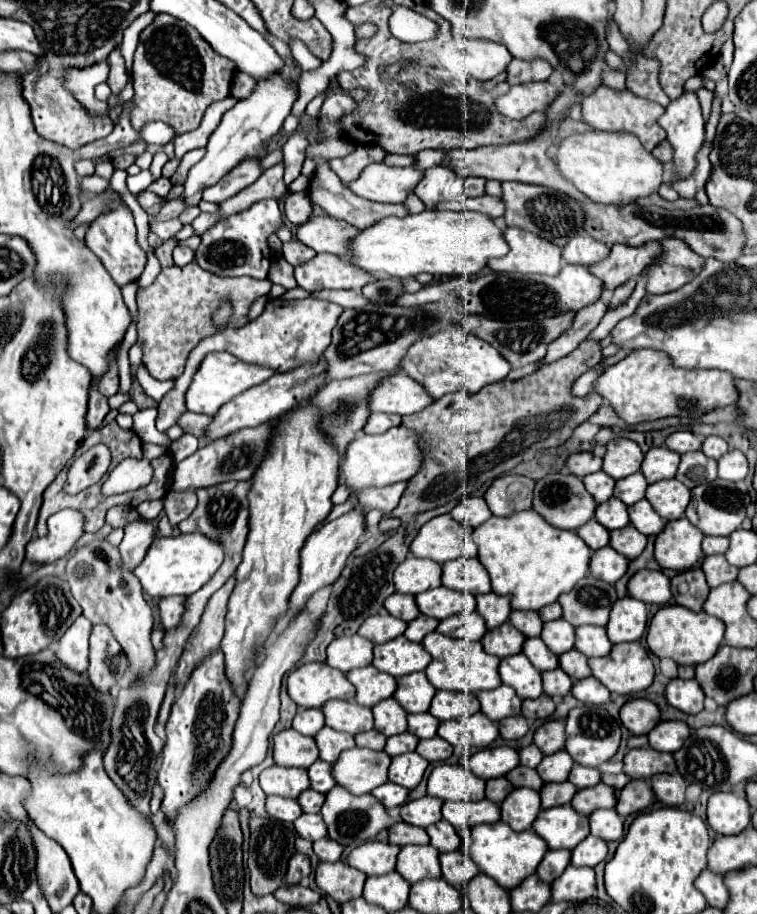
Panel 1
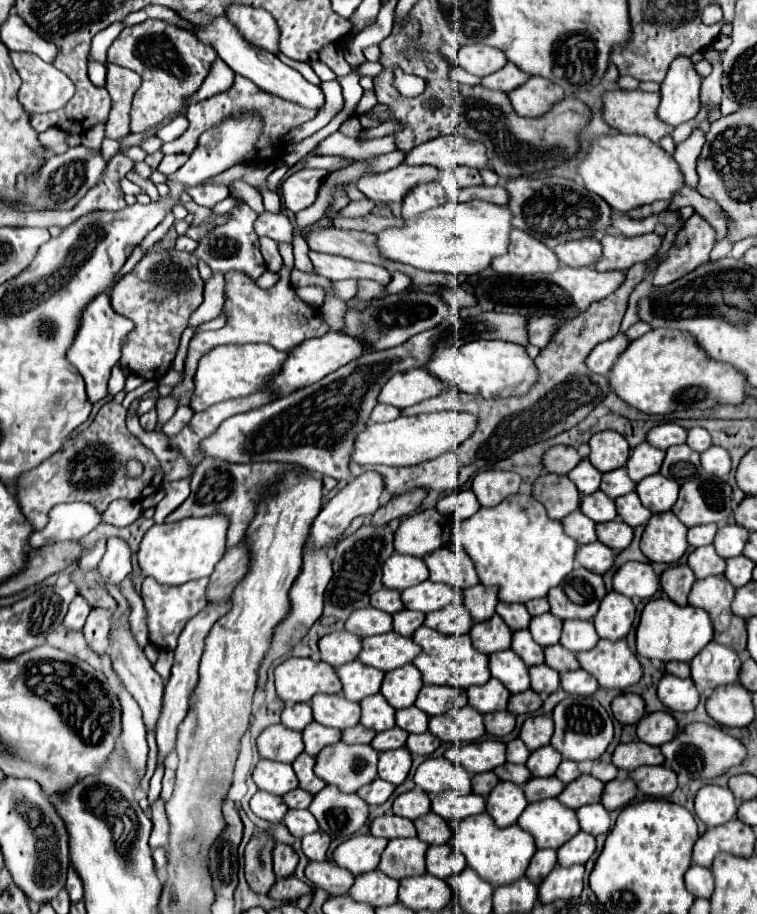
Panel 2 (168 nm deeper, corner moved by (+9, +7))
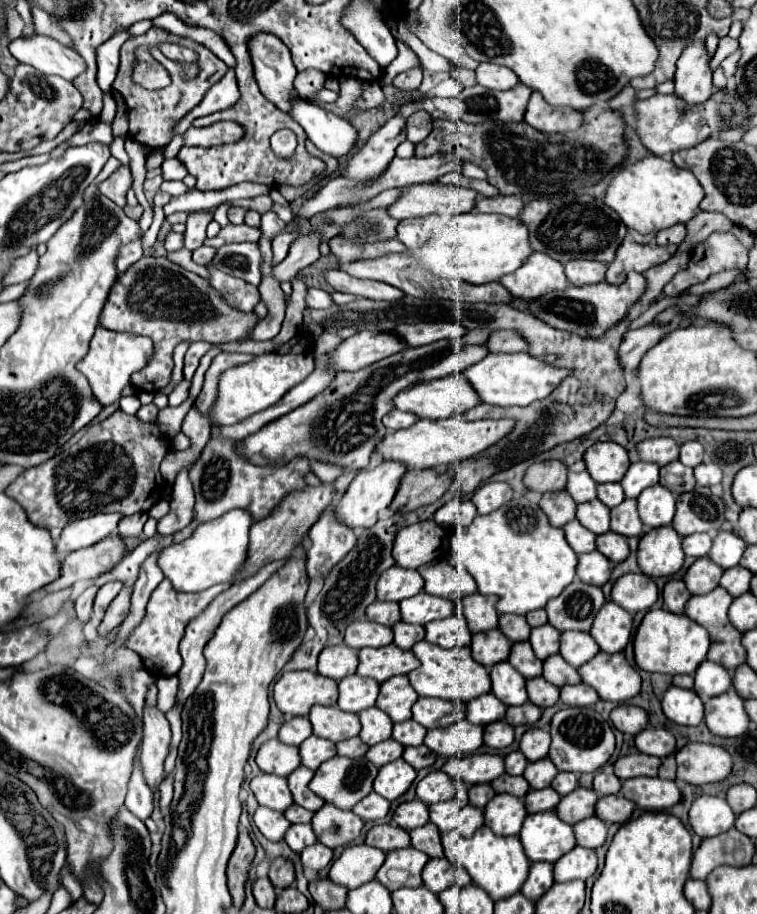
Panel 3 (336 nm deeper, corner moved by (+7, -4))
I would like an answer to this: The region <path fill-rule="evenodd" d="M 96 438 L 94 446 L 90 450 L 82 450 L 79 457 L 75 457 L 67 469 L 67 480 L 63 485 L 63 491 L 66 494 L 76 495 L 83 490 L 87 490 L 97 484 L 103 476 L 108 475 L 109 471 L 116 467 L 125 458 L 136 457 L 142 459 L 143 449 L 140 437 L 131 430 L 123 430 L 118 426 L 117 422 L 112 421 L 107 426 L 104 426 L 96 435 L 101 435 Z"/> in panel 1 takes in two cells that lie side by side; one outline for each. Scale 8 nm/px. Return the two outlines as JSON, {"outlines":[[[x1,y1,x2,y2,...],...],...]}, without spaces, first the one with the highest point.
{"outlines":[[[112,421,107,426,104,426,96,435,101,435,96,438,95,442,104,443,111,450,111,466,109,469,116,467,125,458,136,457,142,459,143,449,140,437,131,430,123,430,118,426,117,422]],[[93,443,94,446,90,450,82,450,79,457,75,457,67,469,67,480,63,485,63,491,66,494,76,495,83,490,87,490,97,484,103,476,108,475,111,466,111,450,104,443]]]}

